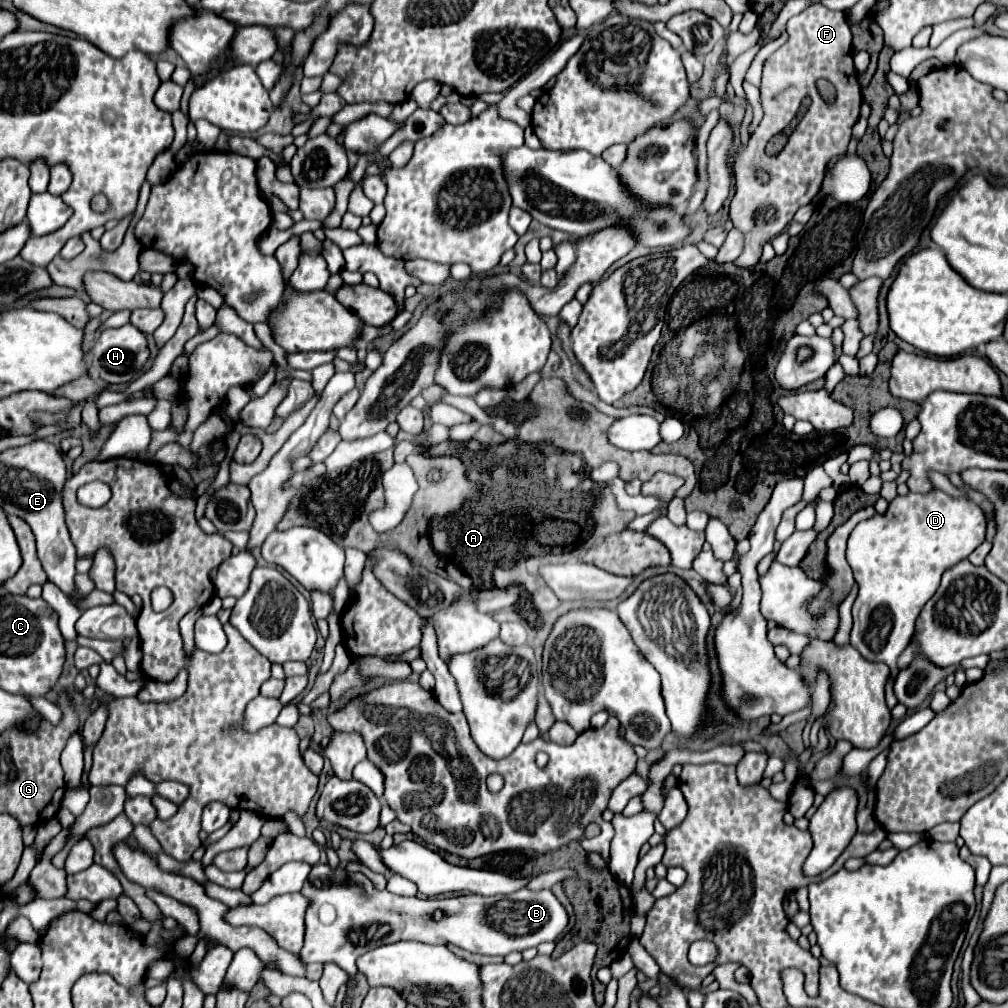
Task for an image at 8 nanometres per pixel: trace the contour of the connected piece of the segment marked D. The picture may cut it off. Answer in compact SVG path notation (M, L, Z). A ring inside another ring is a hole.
M940 490L930 494L896 496L884 514L876 514L870 520L860 522L850 538L846 558L854 570L854 580L858 582L858 598L852 606L854 626L850 632L850 644L870 662L884 662L890 666L892 676L898 674L896 660L906 650L910 638L914 636L914 624L922 606L934 596L940 586L940 576L950 566L958 564L972 550L984 542L986 518L984 512L972 500L956 500Z

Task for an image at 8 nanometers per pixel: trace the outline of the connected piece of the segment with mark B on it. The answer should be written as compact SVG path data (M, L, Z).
M328 864L312 866L308 880L304 882L302 894L310 900L306 912L306 938L304 948L300 952L300 960L304 964L312 962L336 962L340 968L348 972L354 980L356 958L374 950L384 944L400 942L400 940L418 940L424 944L456 944L474 954L488 954L488 956L506 956L510 952L522 952L526 948L536 948L542 942L558 942L568 932L568 912L558 902L550 888L546 890L530 890L522 888L510 896L480 896L480 894L462 894L444 900L420 900L420 898L402 898L390 892L376 892L372 882L356 872L346 872L344 864L334 872Z

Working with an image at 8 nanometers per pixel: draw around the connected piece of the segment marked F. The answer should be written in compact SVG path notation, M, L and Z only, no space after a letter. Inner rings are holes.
M812 4L788 20L786 32L788 40L766 60L762 72L760 94L764 118L756 132L750 136L748 144L738 150L732 166L736 178L736 194L730 204L730 220L738 230L744 232L746 240L744 252L736 260L736 266L740 268L756 266L762 254L762 246L790 224L802 204L810 204L810 200L818 194L828 160L846 154L852 126L860 116L862 90L852 62L852 32L846 24L844 12L834 12L822 4ZM822 78L836 87L834 104L825 102L818 92L815 83ZM806 96L811 98L811 105L792 132L786 148L778 156L768 156L764 152L768 140L790 124ZM760 208L774 208L772 220L756 220Z

